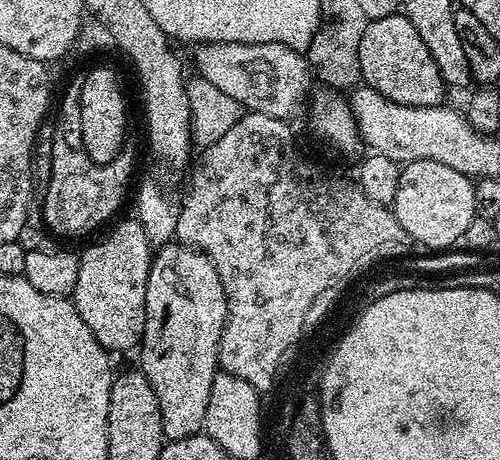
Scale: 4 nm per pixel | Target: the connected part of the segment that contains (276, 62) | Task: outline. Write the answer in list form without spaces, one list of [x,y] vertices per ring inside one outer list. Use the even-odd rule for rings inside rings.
[[[196,43],[194,48],[194,71],[225,94],[237,98],[245,110],[287,118],[305,92],[308,61],[284,44]]]

